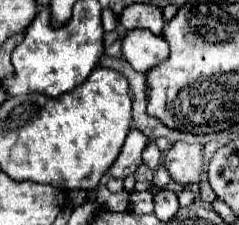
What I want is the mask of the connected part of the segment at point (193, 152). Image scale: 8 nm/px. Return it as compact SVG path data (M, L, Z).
M175 143L167 157L165 165L173 177L173 181L187 185L199 183L203 173L203 145L189 145L189 143Z

